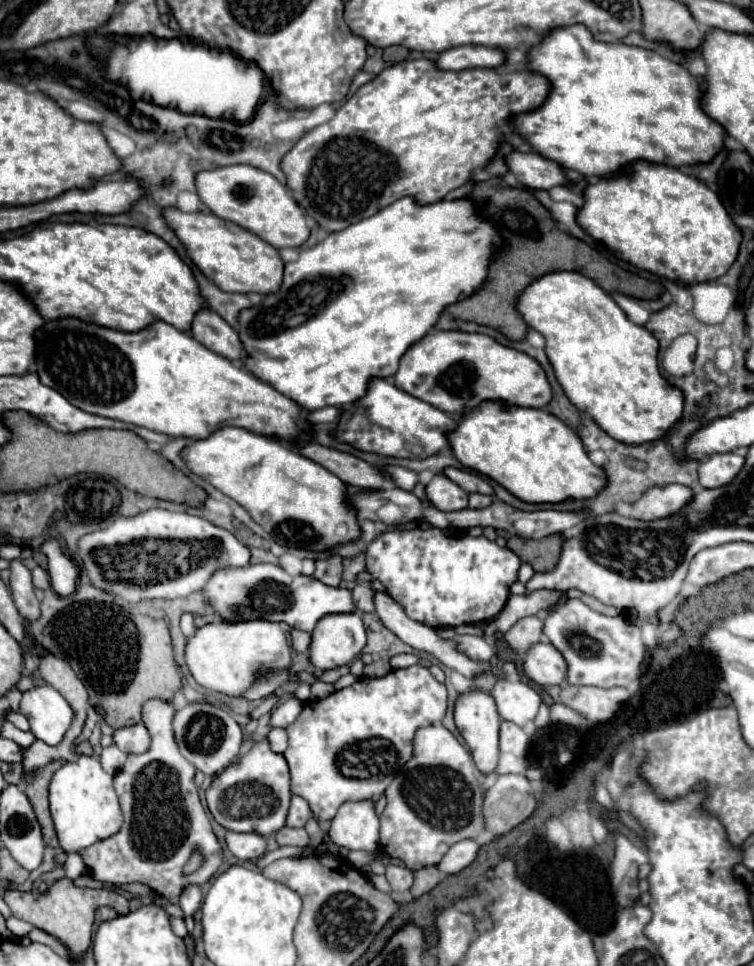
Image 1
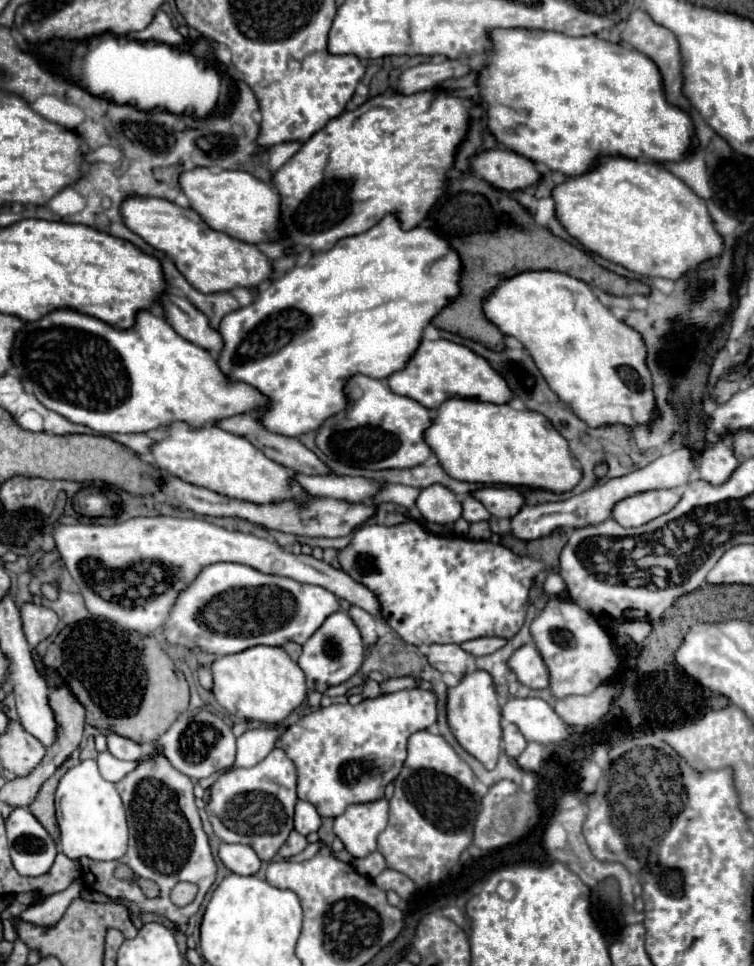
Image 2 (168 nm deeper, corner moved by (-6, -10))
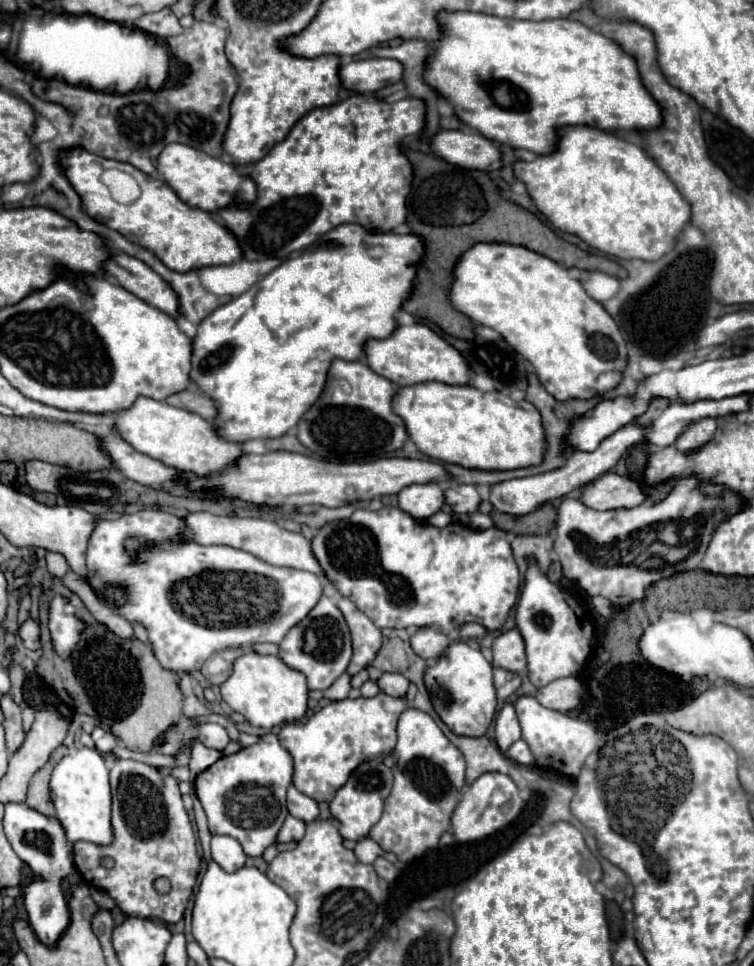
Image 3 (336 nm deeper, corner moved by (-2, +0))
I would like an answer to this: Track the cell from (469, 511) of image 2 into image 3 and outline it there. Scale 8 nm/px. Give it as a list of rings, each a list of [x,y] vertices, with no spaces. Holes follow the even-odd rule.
[[[452,484],[444,488],[444,500],[456,514],[472,514],[482,498],[474,484]]]

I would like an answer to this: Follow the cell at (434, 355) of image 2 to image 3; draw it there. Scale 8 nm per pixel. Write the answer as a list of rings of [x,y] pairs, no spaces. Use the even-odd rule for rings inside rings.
[[[424,324],[396,326],[396,330],[388,338],[368,340],[364,344],[364,354],[368,366],[376,374],[384,376],[386,380],[398,386],[406,386],[406,384],[410,386],[428,380],[436,380],[444,384],[468,384],[468,378],[472,374],[464,356]]]

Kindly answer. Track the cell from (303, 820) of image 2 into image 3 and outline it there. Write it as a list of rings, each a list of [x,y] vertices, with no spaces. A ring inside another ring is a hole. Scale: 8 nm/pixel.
[[[290,786],[288,790],[288,812],[304,822],[312,822],[314,818],[318,818],[318,804],[308,798],[306,794],[302,794],[300,790],[296,790],[294,786]]]

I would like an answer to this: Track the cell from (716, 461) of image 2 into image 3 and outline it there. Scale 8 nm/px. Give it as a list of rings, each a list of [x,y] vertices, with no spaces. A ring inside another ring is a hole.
[[[702,418],[698,422],[692,422],[690,426],[686,426],[686,430],[678,436],[676,440],[676,448],[680,452],[692,452],[698,450],[700,446],[704,446],[706,442],[712,440],[716,432],[716,420],[714,418]]]

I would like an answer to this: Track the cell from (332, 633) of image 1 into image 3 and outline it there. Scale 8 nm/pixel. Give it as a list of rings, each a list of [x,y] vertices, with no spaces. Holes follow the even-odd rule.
[[[322,596],[318,604],[310,610],[310,614],[302,622],[298,622],[298,626],[292,626],[288,630],[286,638],[280,642],[278,656],[282,658],[282,662],[286,662],[286,666],[306,676],[310,690],[330,688],[332,682],[346,672],[352,658],[350,632],[336,602],[328,596]]]

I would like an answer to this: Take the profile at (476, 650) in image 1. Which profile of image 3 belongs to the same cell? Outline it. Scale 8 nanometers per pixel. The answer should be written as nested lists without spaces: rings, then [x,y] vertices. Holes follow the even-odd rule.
[[[418,628],[412,632],[410,636],[410,646],[412,650],[424,658],[424,660],[434,660],[438,658],[444,648],[450,644],[450,638],[444,636],[444,634],[438,634],[436,630],[432,628]]]

